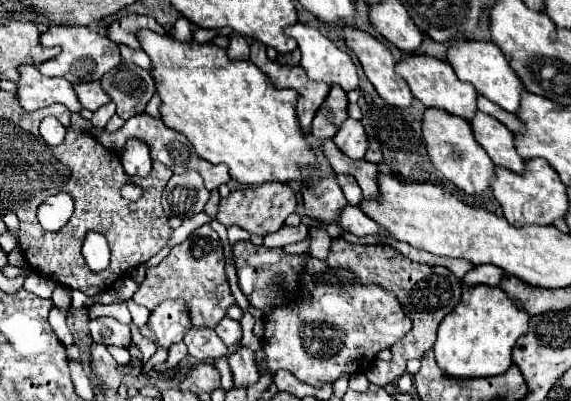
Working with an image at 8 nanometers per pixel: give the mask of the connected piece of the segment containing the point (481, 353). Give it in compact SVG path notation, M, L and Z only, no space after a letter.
M463 284L463 296L457 308L449 312L439 330L435 340L435 360L437 364L455 378L481 378L481 376L499 376L509 370L511 362L511 350L515 346L515 340L523 334L527 334L527 322L529 314L517 306L515 300L511 300L501 288L477 284L477 286L465 286Z

